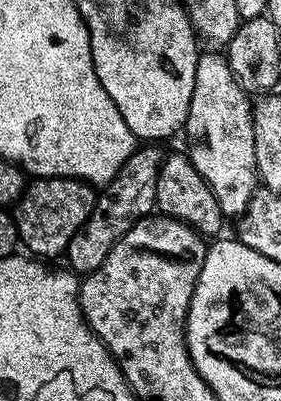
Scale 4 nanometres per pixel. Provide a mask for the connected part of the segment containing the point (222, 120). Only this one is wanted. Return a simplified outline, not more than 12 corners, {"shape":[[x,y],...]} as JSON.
{"shape":[[199,54],[184,131],[223,216],[260,187],[251,96]]}

